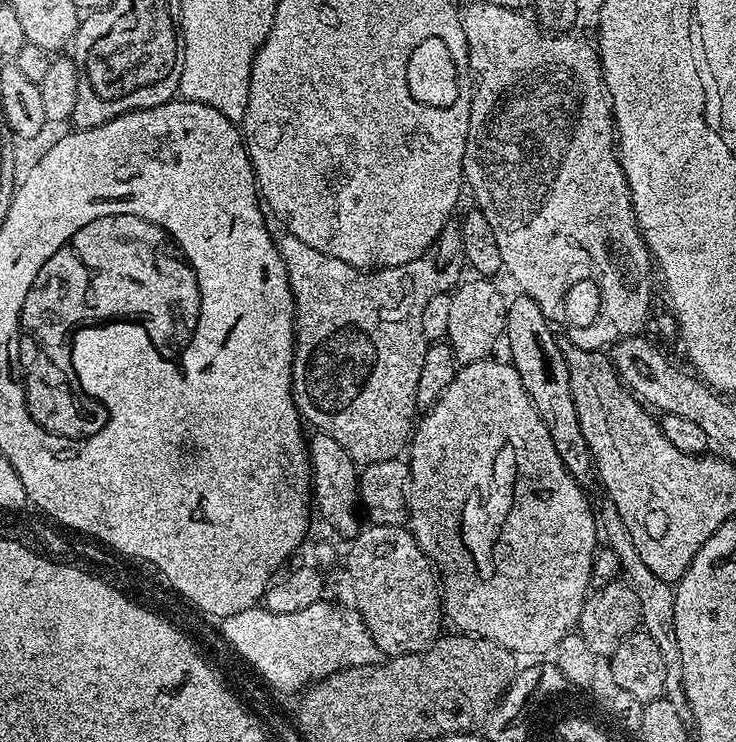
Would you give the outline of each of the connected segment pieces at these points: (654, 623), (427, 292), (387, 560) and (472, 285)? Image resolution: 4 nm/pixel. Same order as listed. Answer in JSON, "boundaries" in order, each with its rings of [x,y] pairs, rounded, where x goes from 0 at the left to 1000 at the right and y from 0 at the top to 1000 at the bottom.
{"boundaries":[[[[821,677],[811,686],[813,717],[817,724],[829,730],[829,737],[838,744],[846,765],[845,776],[853,788],[867,802],[870,814],[871,842],[874,850],[883,854],[883,860],[894,868],[894,876],[899,880],[899,892],[905,896],[905,925],[902,941],[914,947],[925,958],[933,956],[929,920],[927,919],[927,884],[921,875],[920,852],[916,849],[916,811],[918,810],[917,794],[902,780],[894,779],[878,757],[861,739],[861,730],[856,726],[856,714],[851,714],[851,704],[845,704],[845,693],[829,677]]],[[[610,299],[598,311],[592,325],[568,348],[563,348],[546,358],[510,364],[490,364],[465,353],[465,348],[448,348],[448,342],[438,342],[438,337],[427,337],[427,332],[416,332],[416,326],[410,326],[410,321],[399,321],[390,315],[382,318],[383,321],[379,319],[378,323],[380,346],[389,358],[391,384],[402,414],[399,422],[402,446],[397,460],[397,535],[402,543],[402,551],[408,554],[409,562],[420,573],[425,571],[423,575],[428,581],[440,582],[448,590],[454,590],[454,596],[459,596],[459,601],[465,601],[465,606],[470,606],[470,612],[476,612],[476,617],[482,620],[485,627],[493,628],[539,619],[545,613],[543,608],[548,604],[550,608],[552,600],[556,597],[557,584],[561,581],[563,567],[568,561],[565,547],[568,508],[572,504],[572,489],[576,487],[576,457],[572,450],[573,418],[579,412],[579,407],[584,407],[584,402],[613,395],[626,381],[625,365],[632,365],[633,361],[626,303]]],[[[501,705],[490,710],[486,721],[477,724],[474,733],[478,735],[473,739],[473,782],[478,786],[478,803],[484,807],[481,818],[495,834],[516,880],[531,887],[577,879],[599,856],[598,834],[602,837],[606,826],[595,772],[573,736],[568,736],[560,716],[542,706]]],[[[668,375],[632,376],[613,395],[611,439],[606,454],[621,487],[626,492],[643,491],[647,485],[662,485],[670,478],[668,468],[686,451],[692,406],[679,395],[679,388]]]]}

